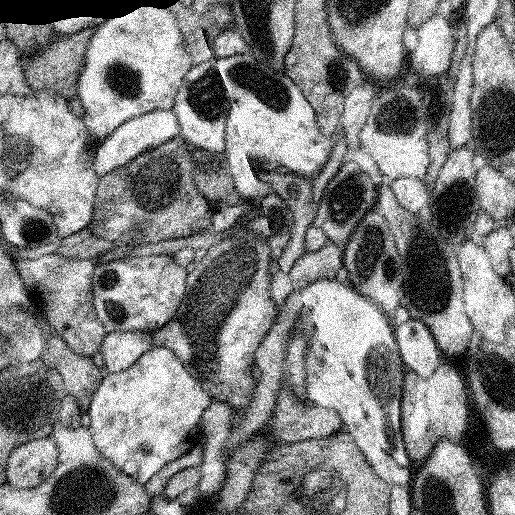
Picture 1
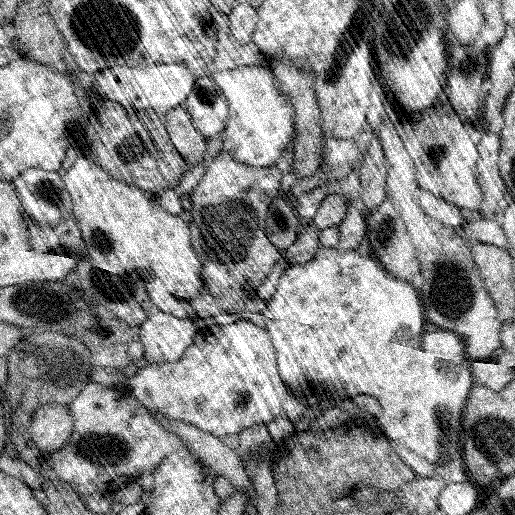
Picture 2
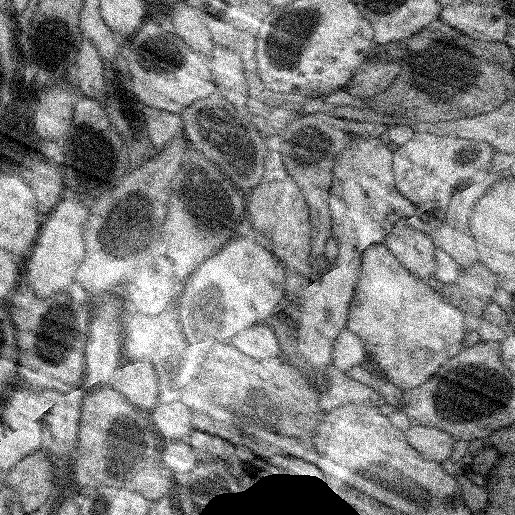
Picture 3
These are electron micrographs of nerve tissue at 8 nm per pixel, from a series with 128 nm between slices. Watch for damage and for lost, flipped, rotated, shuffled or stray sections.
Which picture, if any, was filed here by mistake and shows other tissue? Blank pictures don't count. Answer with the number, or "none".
none

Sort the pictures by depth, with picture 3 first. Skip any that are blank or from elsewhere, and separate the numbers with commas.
3, 1, 2

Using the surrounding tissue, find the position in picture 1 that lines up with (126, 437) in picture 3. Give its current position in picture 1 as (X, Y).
(438, 486)

